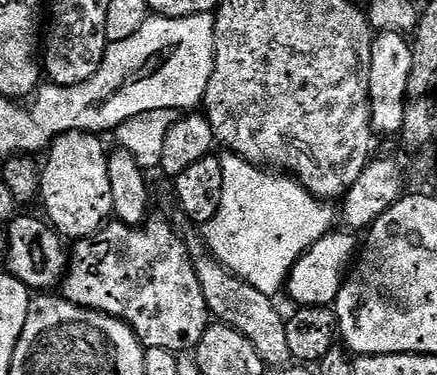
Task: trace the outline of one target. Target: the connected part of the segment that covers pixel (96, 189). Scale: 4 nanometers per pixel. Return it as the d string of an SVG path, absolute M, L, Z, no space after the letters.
M67 131L59 135L56 142L49 146L47 156L43 161L41 170L40 204L45 204L44 216L50 225L61 234L62 238L84 239L94 237L103 226L113 217L113 204L111 203L111 179L107 175L109 153L100 136L96 133L83 131Z

